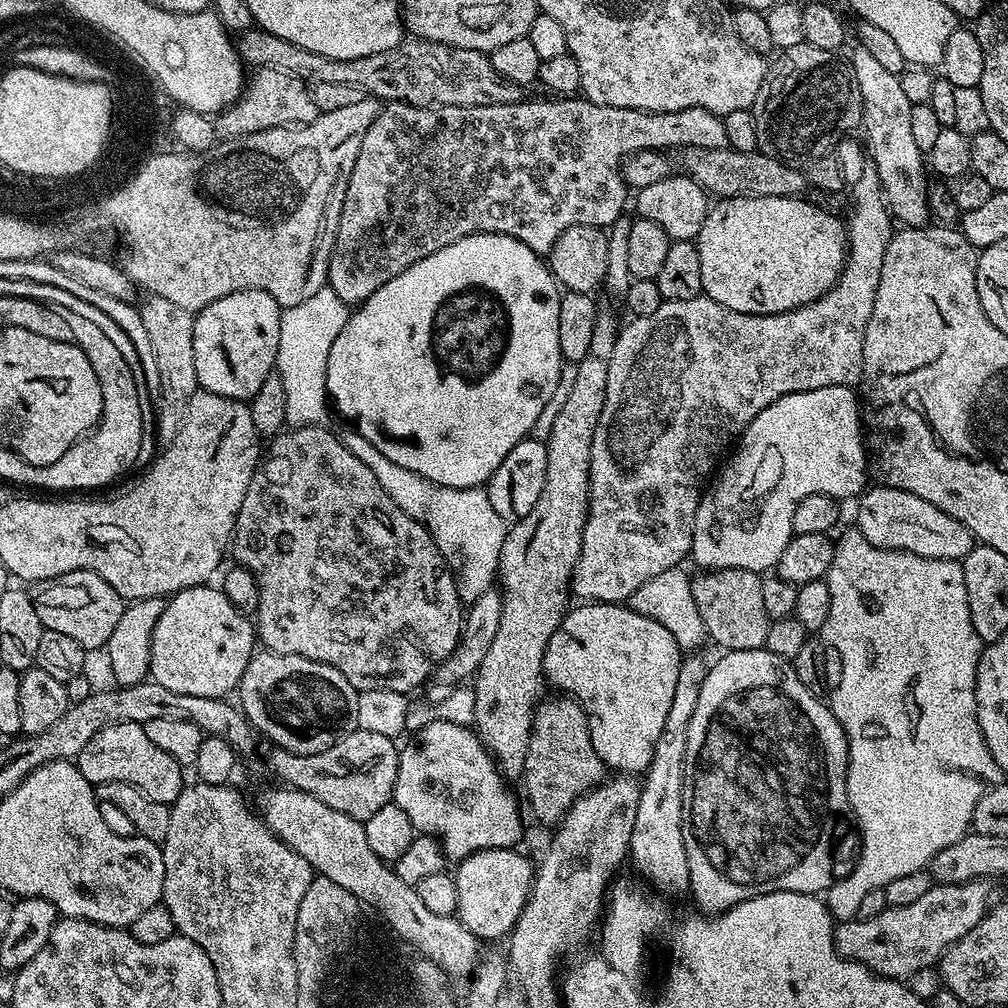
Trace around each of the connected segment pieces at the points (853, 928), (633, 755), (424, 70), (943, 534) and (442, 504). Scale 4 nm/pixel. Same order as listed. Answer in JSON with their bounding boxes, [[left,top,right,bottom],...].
[[832,880,993,981],[543,602,682,774],[238,26,526,106],[855,486,977,562],[342,430,509,606]]

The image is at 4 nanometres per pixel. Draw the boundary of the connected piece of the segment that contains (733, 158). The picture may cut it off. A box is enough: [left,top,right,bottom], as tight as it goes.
[683,148,809,198]

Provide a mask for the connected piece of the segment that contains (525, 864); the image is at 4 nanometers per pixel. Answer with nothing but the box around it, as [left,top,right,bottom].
[455,847,534,942]

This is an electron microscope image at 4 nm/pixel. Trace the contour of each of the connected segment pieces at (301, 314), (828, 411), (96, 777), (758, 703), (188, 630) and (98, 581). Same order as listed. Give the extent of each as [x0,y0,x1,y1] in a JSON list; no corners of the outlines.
[[276,286,350,426],[690,384,868,573],[74,724,186,806],[682,648,849,914],[148,587,258,700],[30,570,126,650]]

